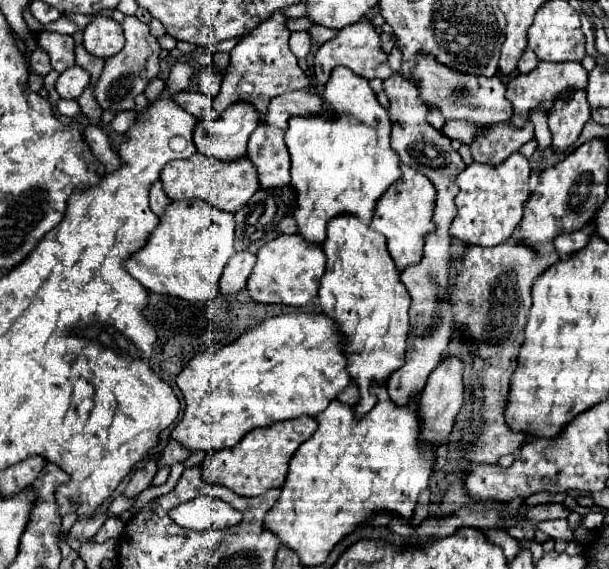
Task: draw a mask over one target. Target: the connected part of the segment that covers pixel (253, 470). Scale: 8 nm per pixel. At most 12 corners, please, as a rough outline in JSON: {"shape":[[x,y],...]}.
{"shape":[[315,418],[251,430],[203,462],[239,496],[281,488]]}

